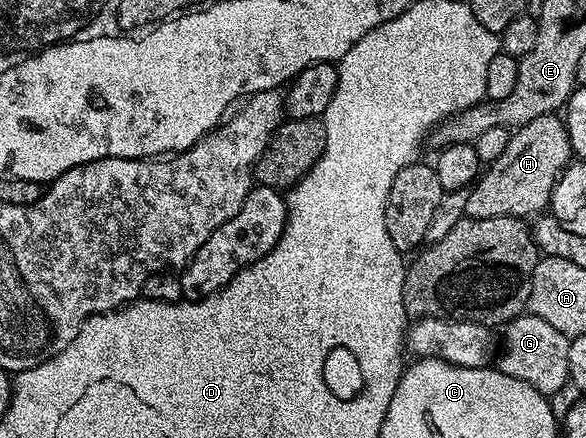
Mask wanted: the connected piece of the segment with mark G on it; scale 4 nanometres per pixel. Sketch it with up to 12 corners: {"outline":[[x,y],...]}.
{"outline":[[522,315],[496,368],[546,395],[570,382],[570,338]]}

